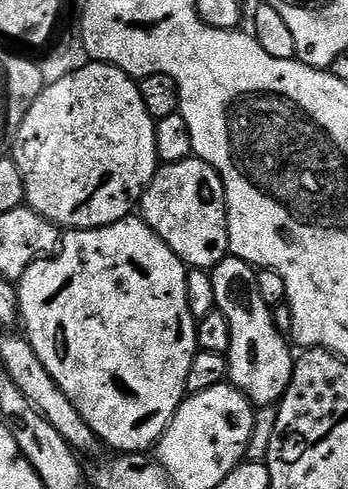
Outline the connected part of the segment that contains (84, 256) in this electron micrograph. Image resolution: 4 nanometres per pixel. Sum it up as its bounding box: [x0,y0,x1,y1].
[18,217,198,453]

